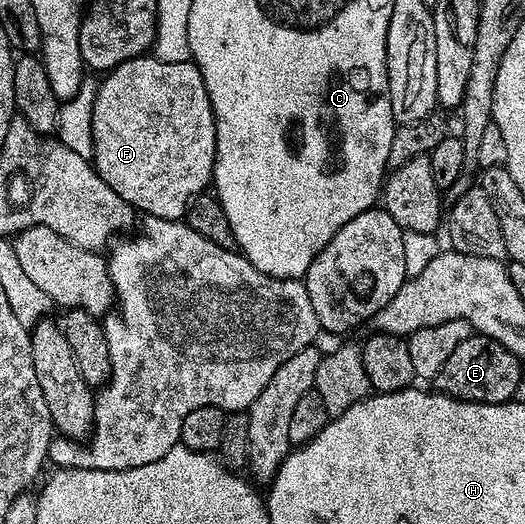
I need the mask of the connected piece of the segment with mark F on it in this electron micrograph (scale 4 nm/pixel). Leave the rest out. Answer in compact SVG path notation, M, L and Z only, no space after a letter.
M143 56L141 58L129 58L127 62L121 62L105 75L106 78L101 83L97 83L94 92L94 103L92 104L92 144L94 145L94 156L92 165L94 171L124 200L129 206L134 207L135 211L152 218L163 218L177 222L185 219L186 207L196 195L203 193L211 185L214 177L214 156L216 154L216 120L212 112L212 104L208 92L204 88L204 78L200 76L198 67L193 61L188 62L165 62L153 56Z

